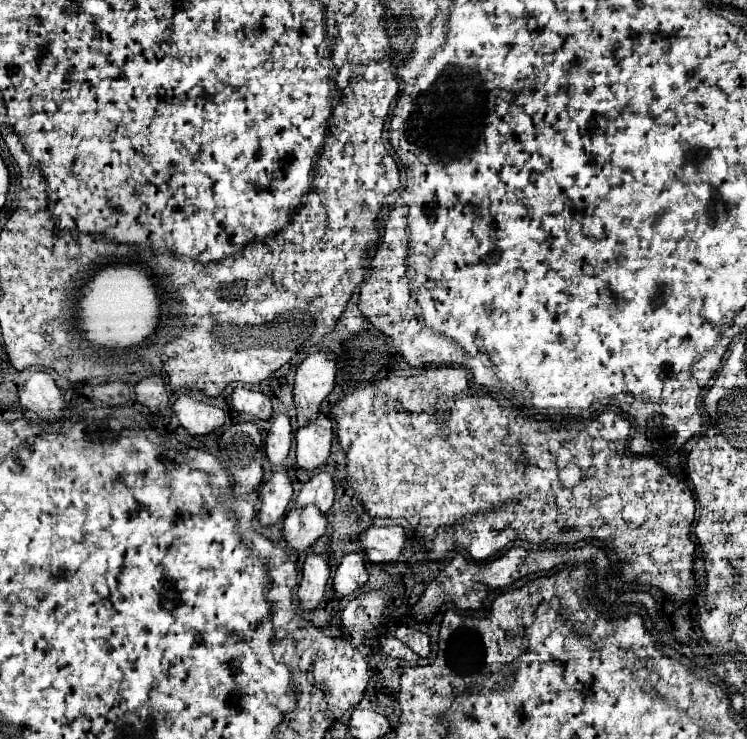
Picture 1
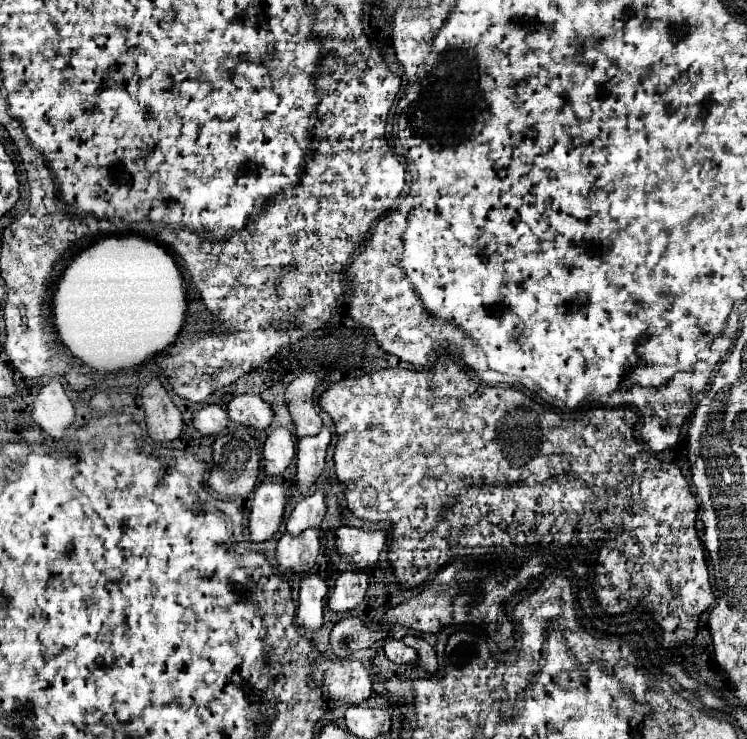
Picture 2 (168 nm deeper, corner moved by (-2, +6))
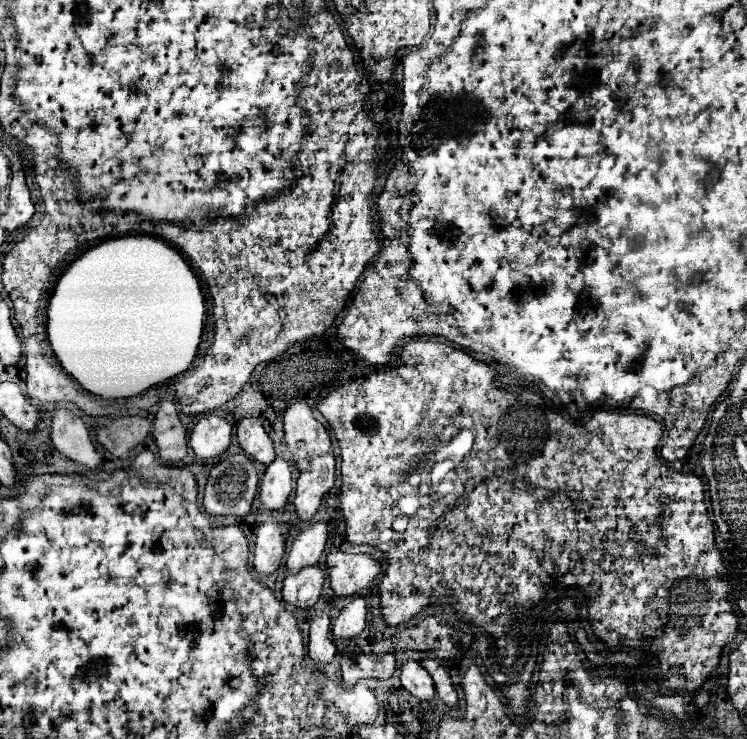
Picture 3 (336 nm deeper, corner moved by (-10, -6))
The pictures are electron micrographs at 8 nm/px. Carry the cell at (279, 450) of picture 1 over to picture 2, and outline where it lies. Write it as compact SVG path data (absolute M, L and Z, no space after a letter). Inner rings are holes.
M278 426L268 434L262 458L266 474L282 474L288 468L294 458L294 440L288 428Z

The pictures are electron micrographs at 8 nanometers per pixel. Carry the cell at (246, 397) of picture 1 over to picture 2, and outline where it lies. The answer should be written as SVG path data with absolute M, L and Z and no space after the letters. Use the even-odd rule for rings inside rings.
M238 394L228 404L228 414L234 422L252 428L268 428L272 424L272 406L258 394Z

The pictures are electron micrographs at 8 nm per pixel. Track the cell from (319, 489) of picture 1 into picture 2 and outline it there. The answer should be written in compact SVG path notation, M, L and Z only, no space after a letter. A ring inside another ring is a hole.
M316 490L314 494L304 496L296 504L292 516L288 518L286 528L294 536L300 534L306 528L312 528L312 526L318 528L320 522L322 522L322 518L324 518L324 514L326 514L326 494L322 490Z

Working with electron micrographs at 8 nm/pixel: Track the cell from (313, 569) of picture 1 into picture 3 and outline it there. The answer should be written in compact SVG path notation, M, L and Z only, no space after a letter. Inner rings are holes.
M314 616L310 624L310 642L308 642L308 656L318 664L328 664L336 656L336 646L332 642L330 632L330 618Z

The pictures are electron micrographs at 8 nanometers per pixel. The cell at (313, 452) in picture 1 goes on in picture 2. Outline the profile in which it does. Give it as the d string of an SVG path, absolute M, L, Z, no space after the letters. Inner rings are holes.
M322 426L322 430L316 436L304 436L298 440L296 482L302 494L312 488L314 480L322 472L330 440L332 440L332 432L328 426Z

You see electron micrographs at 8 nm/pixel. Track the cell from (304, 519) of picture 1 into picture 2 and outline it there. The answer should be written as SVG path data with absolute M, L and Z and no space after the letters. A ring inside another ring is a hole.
M308 528L298 536L290 536L290 532L284 532L276 546L278 566L284 572L306 574L316 562L318 548L320 548L320 532L316 528Z

